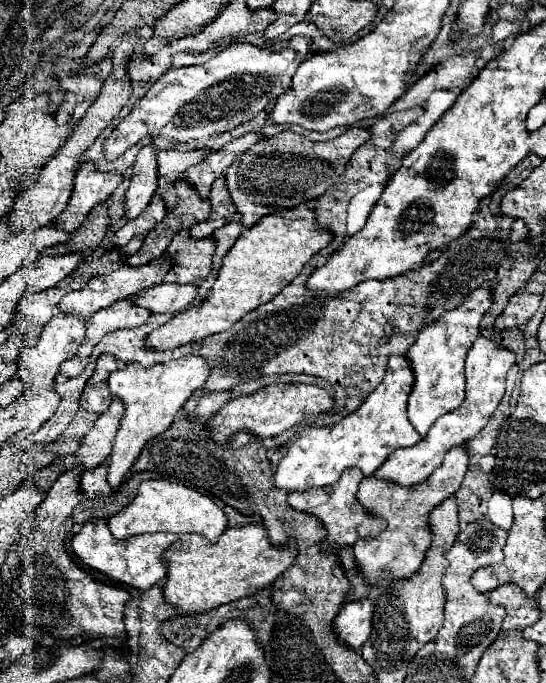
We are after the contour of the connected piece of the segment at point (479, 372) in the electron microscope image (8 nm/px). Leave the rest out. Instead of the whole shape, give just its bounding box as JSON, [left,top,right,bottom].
[376,336,514,486]

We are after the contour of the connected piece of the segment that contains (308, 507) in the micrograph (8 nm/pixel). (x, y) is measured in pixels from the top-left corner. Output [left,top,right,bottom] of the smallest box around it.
[288,468,384,550]

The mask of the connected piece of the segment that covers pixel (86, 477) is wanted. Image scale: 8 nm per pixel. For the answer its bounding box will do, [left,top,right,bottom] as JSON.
[82,464,112,500]

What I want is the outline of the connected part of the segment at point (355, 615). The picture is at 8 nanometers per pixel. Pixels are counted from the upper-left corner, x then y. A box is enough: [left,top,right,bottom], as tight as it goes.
[332,600,374,650]

